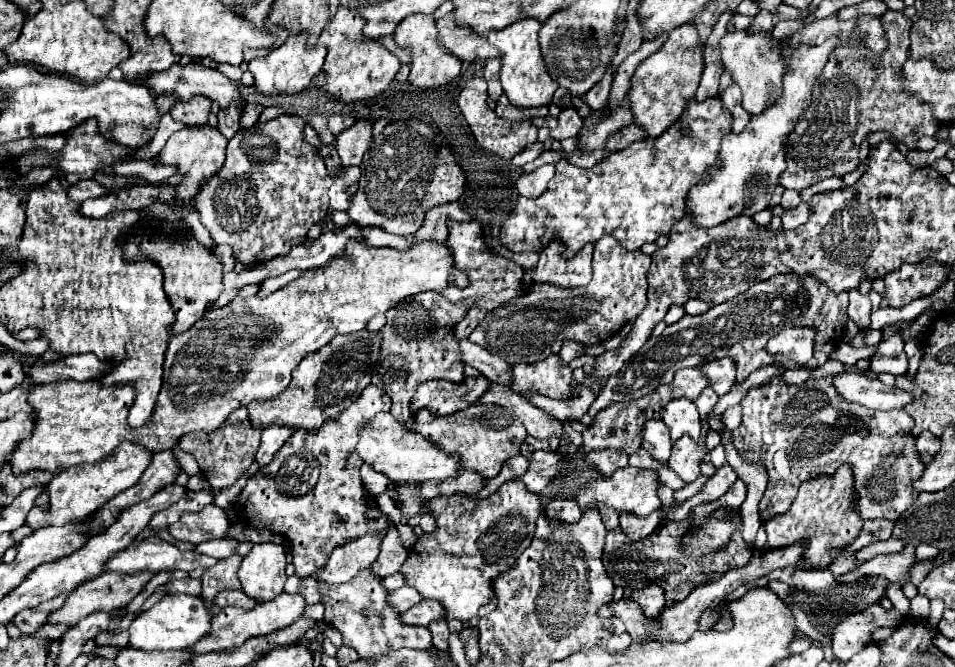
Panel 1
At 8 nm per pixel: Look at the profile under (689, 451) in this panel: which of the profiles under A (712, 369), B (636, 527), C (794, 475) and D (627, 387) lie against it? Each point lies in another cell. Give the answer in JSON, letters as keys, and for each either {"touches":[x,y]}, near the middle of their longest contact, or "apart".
{"A":"apart","B":"apart","C":"apart","D":"apart"}

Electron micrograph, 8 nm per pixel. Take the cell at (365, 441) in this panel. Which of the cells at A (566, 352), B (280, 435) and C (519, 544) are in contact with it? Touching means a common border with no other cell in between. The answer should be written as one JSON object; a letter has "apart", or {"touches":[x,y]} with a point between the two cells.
{"A":"apart","B":"apart","C":{"touches":[408,481]}}

